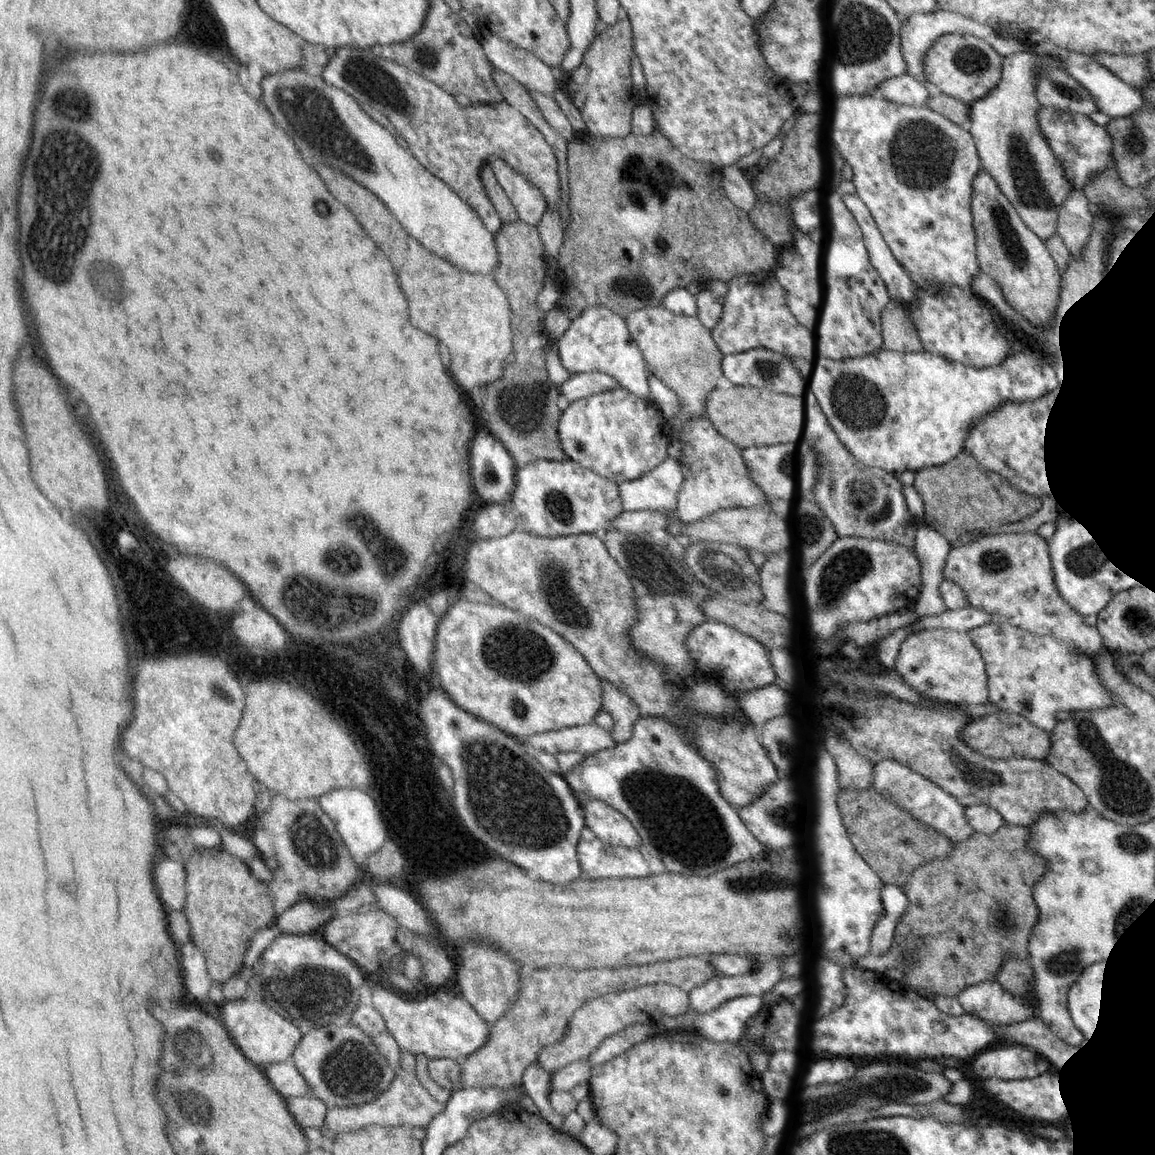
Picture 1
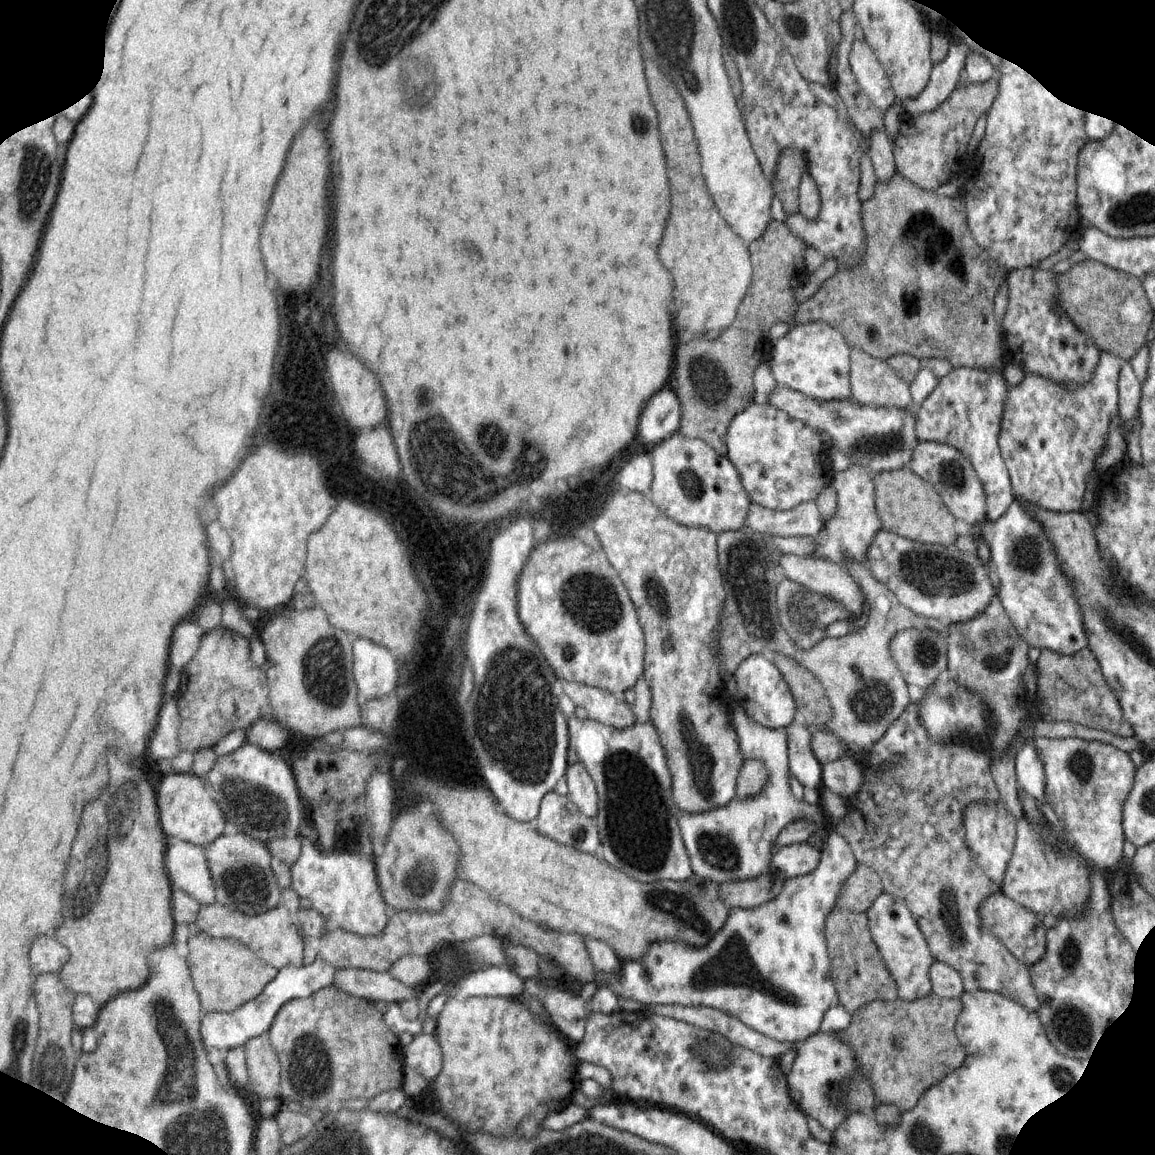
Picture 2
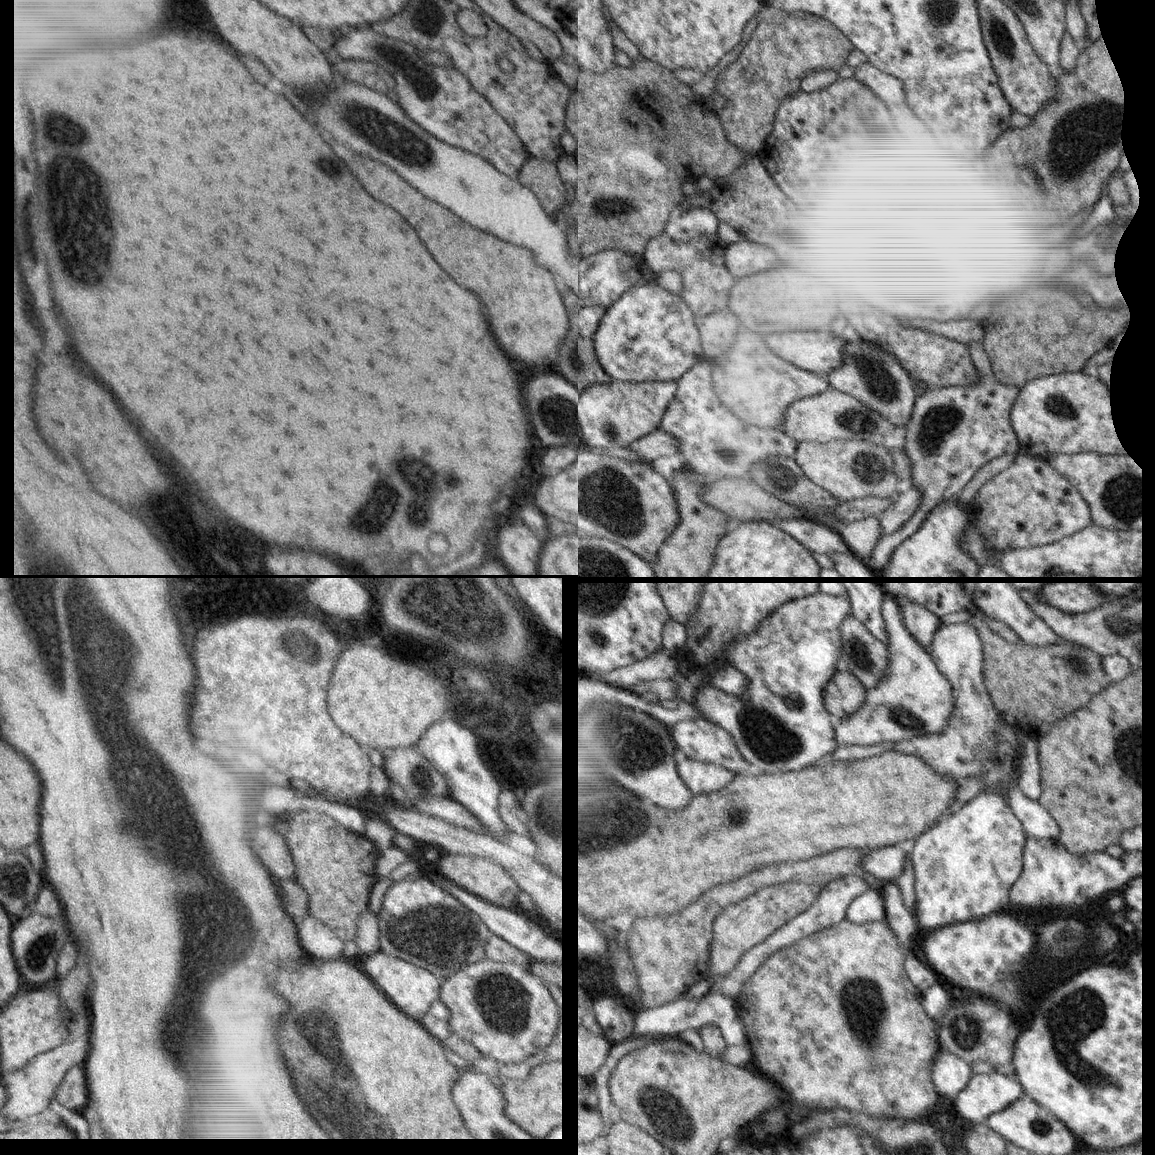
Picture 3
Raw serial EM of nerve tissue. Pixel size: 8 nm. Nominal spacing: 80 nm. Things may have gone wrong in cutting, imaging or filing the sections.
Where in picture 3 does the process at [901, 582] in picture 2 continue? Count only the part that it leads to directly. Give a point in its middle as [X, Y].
[818, 351]

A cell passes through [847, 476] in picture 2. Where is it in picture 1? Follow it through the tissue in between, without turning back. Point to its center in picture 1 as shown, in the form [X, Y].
[717, 477]

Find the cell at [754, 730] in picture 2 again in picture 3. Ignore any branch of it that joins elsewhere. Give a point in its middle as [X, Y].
[913, 700]

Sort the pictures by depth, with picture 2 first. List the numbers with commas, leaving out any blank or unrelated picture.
2, 1, 3

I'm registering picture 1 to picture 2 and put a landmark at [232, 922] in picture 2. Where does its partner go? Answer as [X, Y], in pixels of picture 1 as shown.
[358, 1109]

